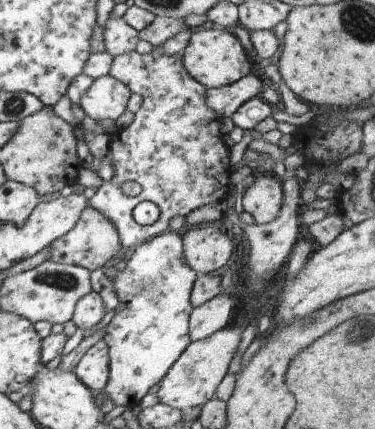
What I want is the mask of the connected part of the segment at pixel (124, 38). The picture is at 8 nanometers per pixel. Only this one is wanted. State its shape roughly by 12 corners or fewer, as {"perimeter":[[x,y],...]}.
{"perimeter":[[122,17],[108,19],[104,29],[106,53],[135,51],[139,32]]}

